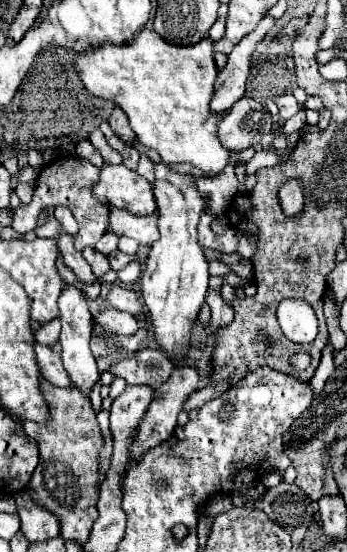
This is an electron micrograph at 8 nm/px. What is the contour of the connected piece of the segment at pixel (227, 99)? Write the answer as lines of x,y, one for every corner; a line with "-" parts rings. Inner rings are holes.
271,17
261,19
257,29
251,35
247,35
229,53
227,65
217,75
215,93
213,93
213,99
211,99
211,113
213,115
227,113
231,109
231,105
237,103
243,97
245,81
247,81
247,75
249,75
249,67
251,67
251,53
253,53
255,45
263,39
263,35
273,27
273,23
275,23
275,19
271,19

